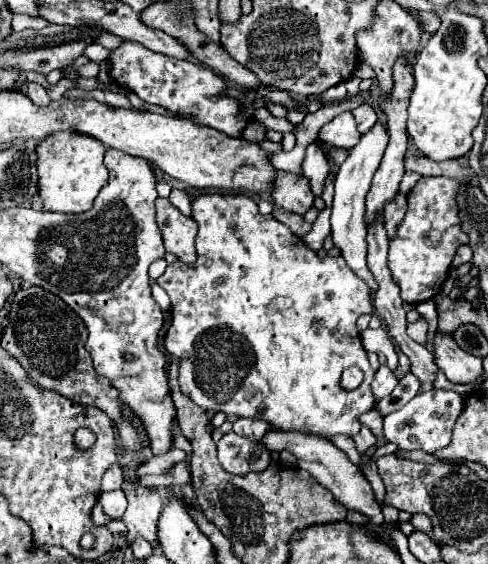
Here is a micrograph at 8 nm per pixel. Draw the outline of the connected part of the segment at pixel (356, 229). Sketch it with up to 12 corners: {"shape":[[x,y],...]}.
{"shape":[[378,121],[334,181],[332,241],[376,291],[366,267],[366,193],[388,145]]}

